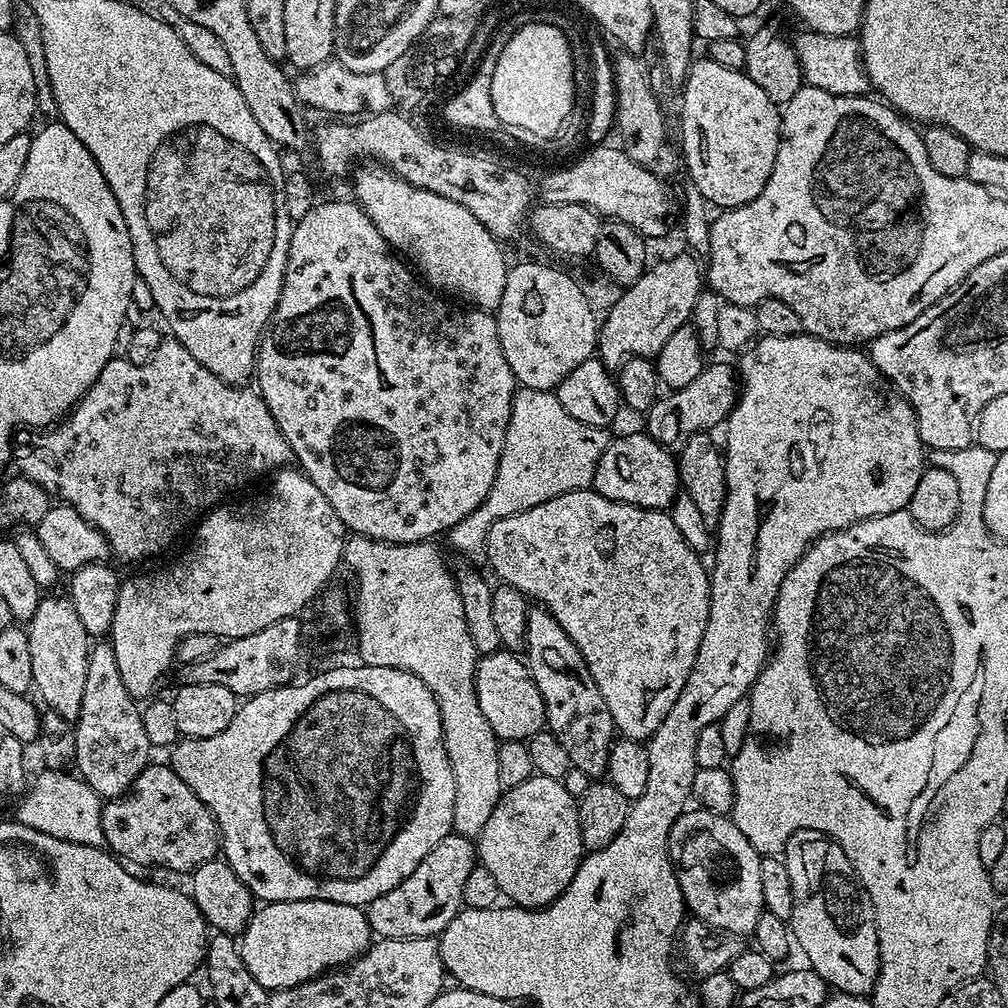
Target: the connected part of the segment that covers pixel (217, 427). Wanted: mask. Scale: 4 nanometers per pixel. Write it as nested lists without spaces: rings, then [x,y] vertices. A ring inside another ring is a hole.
[[[174,338],[161,339],[158,351],[154,353],[154,358],[145,364],[132,364],[127,358],[113,358],[108,365],[98,374],[94,386],[86,390],[84,397],[76,403],[76,407],[59,421],[55,426],[47,430],[40,430],[37,436],[28,436],[24,441],[17,443],[14,448],[14,464],[17,464],[19,475],[30,478],[42,486],[48,495],[57,501],[70,505],[90,526],[94,526],[106,538],[106,542],[112,548],[112,556],[120,560],[144,560],[147,556],[156,556],[159,552],[164,552],[172,543],[177,543],[181,539],[176,532],[176,504],[180,502],[182,496],[190,496],[190,490],[196,492],[200,488],[208,490],[208,496],[214,494],[214,490],[224,490],[224,498],[231,497],[239,488],[247,486],[251,480],[256,480],[259,476],[267,477],[275,474],[281,468],[291,465],[294,457],[292,448],[286,442],[282,430],[278,430],[278,422],[270,414],[266,402],[260,396],[259,391],[248,386],[237,386],[228,384],[218,374],[206,370],[186,346],[179,344]]]

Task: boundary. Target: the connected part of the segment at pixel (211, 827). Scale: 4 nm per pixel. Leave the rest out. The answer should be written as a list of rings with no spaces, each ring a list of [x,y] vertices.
[[[149,763],[142,774],[138,774],[130,791],[119,800],[107,801],[101,812],[104,844],[125,861],[157,864],[172,872],[188,874],[202,866],[202,862],[217,859],[221,851],[216,817],[167,763]]]

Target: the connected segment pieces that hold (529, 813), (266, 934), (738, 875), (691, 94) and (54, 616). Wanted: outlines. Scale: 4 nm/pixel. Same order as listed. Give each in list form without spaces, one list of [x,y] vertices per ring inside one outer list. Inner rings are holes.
[[[535,774],[522,782],[522,786],[514,786],[501,795],[498,806],[494,806],[494,814],[490,814],[478,837],[479,863],[490,870],[490,874],[494,874],[501,897],[508,899],[509,896],[513,905],[522,908],[545,908],[554,902],[554,898],[558,898],[558,894],[570,886],[585,855],[578,822],[578,800],[567,793],[561,781]]]
[[[291,900],[265,903],[253,911],[239,937],[246,970],[269,990],[305,984],[333,966],[352,963],[373,943],[374,933],[363,907],[329,900]]]
[[[697,807],[696,812],[685,810],[674,822],[668,835],[668,857],[676,869],[678,886],[682,890],[684,907],[695,919],[706,922],[710,927],[730,934],[748,938],[758,926],[758,918],[764,910],[762,898],[762,866],[761,855],[750,846],[746,834],[738,830],[738,826],[728,816],[719,816]]]
[[[697,59],[688,71],[680,96],[680,144],[684,147],[682,164],[688,167],[688,180],[712,202],[717,209],[737,208],[762,194],[762,186],[774,170],[780,145],[781,109],[770,102],[762,89],[743,70],[726,70],[718,62]]]
[[[48,594],[41,599],[38,610],[34,610],[31,620],[26,624],[34,669],[32,686],[35,695],[40,695],[45,706],[53,708],[61,721],[75,722],[82,710],[90,637],[86,626],[82,626],[82,621],[78,619],[78,610],[74,610],[67,595],[52,595],[56,594]]]

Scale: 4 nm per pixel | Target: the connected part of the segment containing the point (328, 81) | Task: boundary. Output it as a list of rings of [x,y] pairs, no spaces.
[[[333,58],[325,64],[319,64],[313,68],[305,68],[299,73],[300,77],[295,77],[294,87],[296,97],[305,109],[313,108],[316,112],[325,112],[328,118],[356,118],[361,114],[371,114],[374,112],[387,112],[393,107],[394,101],[387,89],[387,80],[382,72],[355,72],[346,70],[340,61]]]

